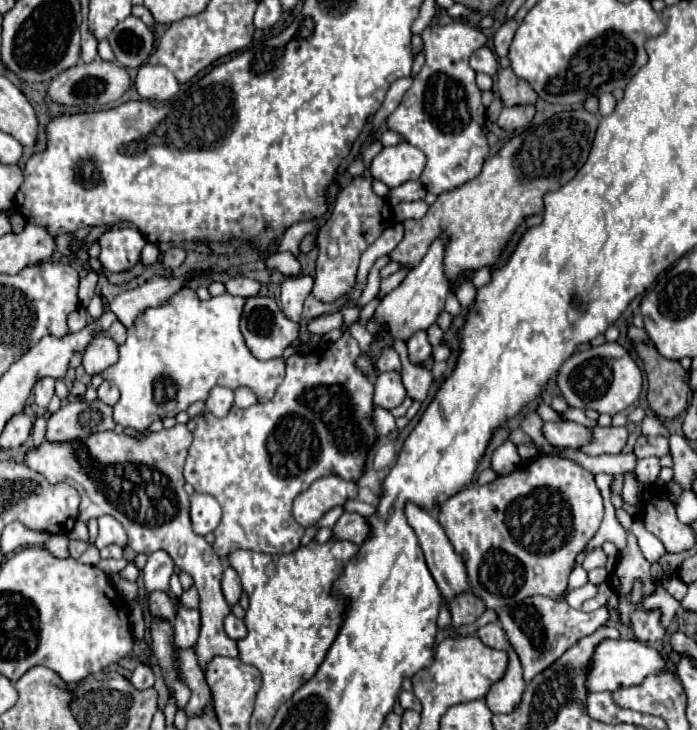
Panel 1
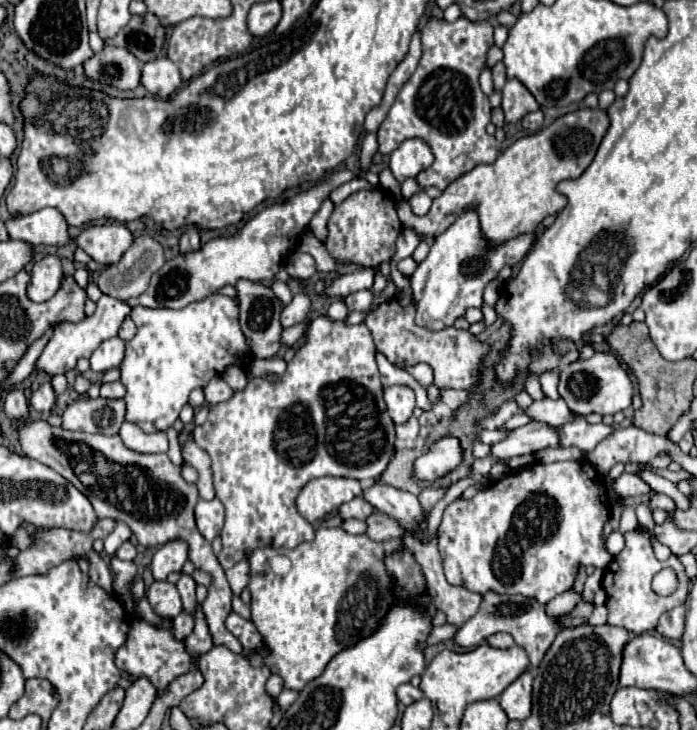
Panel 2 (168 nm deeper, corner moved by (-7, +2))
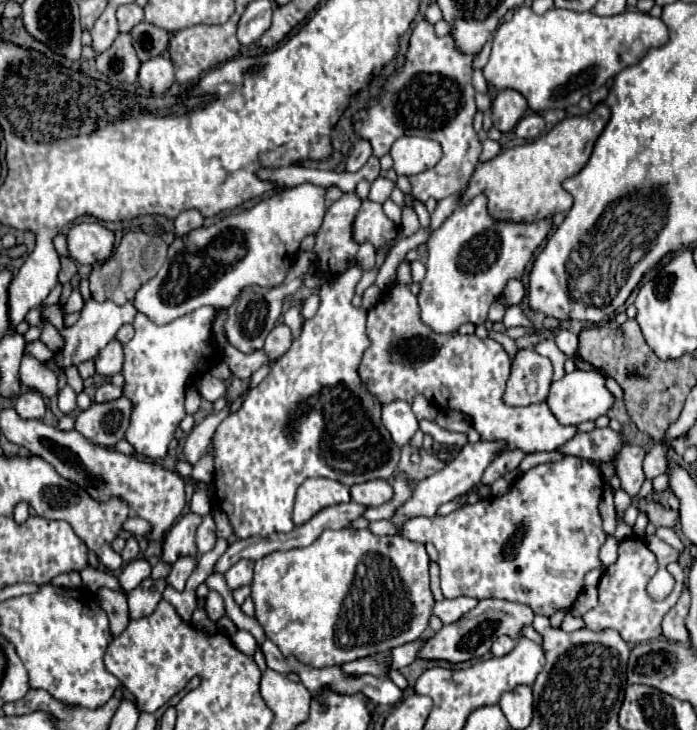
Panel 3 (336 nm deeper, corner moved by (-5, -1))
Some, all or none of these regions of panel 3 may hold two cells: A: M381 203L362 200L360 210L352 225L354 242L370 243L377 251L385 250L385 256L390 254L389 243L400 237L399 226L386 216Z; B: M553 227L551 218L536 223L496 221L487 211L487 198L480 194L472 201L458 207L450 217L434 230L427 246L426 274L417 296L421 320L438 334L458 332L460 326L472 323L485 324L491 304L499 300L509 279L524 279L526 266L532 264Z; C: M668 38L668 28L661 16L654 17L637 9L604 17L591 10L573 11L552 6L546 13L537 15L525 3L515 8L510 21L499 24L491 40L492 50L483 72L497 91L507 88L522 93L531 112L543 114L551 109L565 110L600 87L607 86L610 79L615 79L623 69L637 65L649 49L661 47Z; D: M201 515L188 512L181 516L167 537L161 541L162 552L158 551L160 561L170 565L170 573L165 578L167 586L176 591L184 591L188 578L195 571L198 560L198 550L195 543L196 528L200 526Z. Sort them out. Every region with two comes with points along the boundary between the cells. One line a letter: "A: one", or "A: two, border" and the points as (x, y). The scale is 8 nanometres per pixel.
A: one
B: one
C: one
D: two, border (197, 558), (191, 555), (182, 555), (171, 568)

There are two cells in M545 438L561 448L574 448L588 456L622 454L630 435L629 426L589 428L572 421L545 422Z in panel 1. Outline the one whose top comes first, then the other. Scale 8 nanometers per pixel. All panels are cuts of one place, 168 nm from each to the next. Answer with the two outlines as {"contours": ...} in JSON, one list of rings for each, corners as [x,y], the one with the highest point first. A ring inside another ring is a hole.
{"contours":[[[[572,421],[545,422],[543,433],[553,446],[564,449],[579,450],[581,446],[586,446],[594,440],[594,433],[591,428]]],[[[597,425],[592,428],[592,432],[594,440],[586,446],[581,446],[579,451],[593,457],[622,454],[621,450],[625,448],[630,435],[629,426],[617,428],[612,425],[608,427]]]]}

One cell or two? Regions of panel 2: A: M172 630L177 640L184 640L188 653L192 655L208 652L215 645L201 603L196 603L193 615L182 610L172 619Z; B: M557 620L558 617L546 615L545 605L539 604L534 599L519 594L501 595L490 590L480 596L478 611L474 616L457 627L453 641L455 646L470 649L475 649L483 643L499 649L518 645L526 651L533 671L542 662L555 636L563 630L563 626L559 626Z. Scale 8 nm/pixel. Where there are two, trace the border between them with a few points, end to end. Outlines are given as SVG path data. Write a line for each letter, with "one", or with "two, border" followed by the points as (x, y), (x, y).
A: two, border (193, 615), (193, 628), (183, 639)
B: two, border (486, 642), (485, 640), (492, 633), (506, 631), (515, 644)

